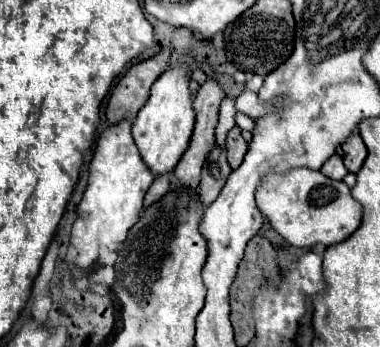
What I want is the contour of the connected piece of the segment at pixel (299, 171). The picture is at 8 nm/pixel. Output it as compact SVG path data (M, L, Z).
M296 167L296 169L290 169L286 173L268 171L266 177L262 179L258 191L256 191L256 203L258 203L258 209L264 213L264 217L270 221L270 225L274 227L274 231L278 235L282 235L294 247L310 249L318 243L322 243L326 247L340 243L340 241L348 239L348 235L352 235L362 223L362 207L352 197L350 187L344 181L328 179L320 171L312 171L306 167Z

